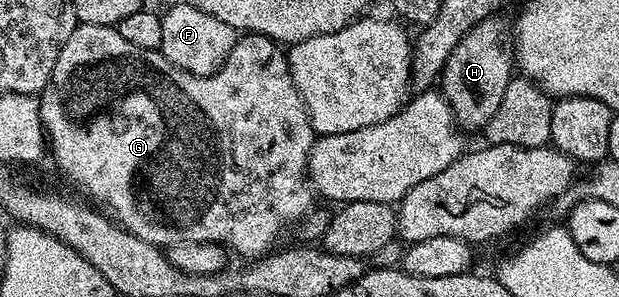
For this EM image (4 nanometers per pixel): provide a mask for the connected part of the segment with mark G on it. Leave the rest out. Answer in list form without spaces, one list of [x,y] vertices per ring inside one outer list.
[[[79,23],[72,35],[68,35],[68,43],[64,43],[60,59],[56,59],[56,67],[52,67],[50,81],[40,94],[38,110],[42,116],[42,127],[46,131],[49,156],[54,156],[59,171],[72,184],[79,185],[99,210],[109,214],[132,235],[153,245],[169,247],[181,241],[211,241],[214,245],[225,247],[231,254],[239,253],[242,259],[257,259],[271,252],[279,244],[278,236],[289,225],[297,226],[302,218],[315,208],[316,194],[308,180],[306,164],[316,134],[290,75],[287,54],[283,46],[271,37],[259,33],[245,34],[241,39],[235,40],[228,59],[217,73],[210,77],[200,77],[168,63],[166,56],[157,49],[144,51],[144,47],[135,47],[134,44],[128,43],[113,25]]]

